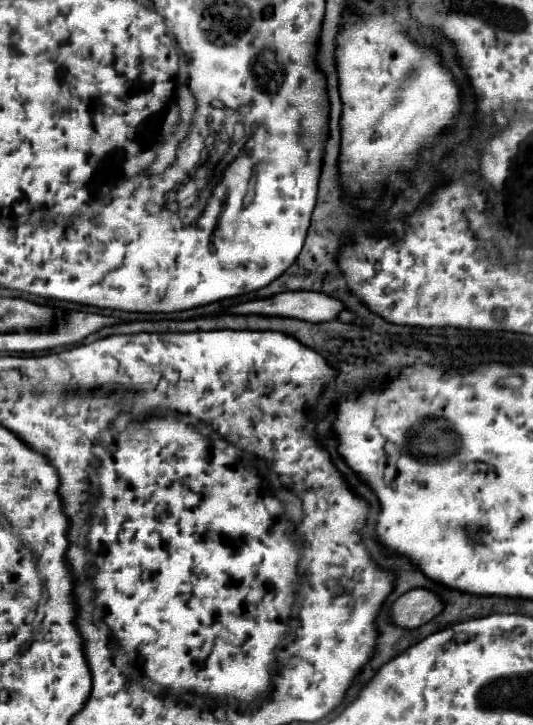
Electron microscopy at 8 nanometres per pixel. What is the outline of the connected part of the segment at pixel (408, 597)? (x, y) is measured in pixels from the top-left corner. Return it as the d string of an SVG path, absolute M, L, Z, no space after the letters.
M417 588L399 596L393 602L389 610L389 618L393 626L413 630L433 620L441 610L443 610L443 602L433 592L425 588Z

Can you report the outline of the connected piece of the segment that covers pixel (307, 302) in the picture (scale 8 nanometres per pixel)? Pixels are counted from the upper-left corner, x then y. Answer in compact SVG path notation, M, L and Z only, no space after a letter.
M281 292L271 298L251 300L229 308L231 314L261 314L261 316L289 316L305 322L335 320L345 306L323 292Z

